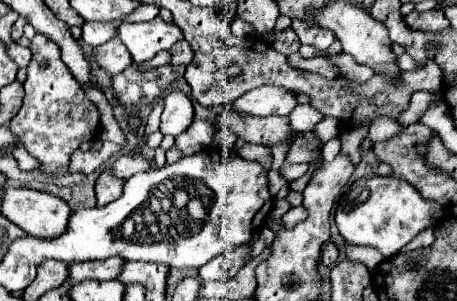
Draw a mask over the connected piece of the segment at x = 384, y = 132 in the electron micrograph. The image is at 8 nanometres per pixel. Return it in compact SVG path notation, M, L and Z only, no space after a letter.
M380 118L374 122L374 126L370 128L370 136L372 136L372 142L382 142L382 140L390 140L394 138L396 134L400 134L406 126L402 126L400 122L394 122L394 120L388 120L388 118Z

